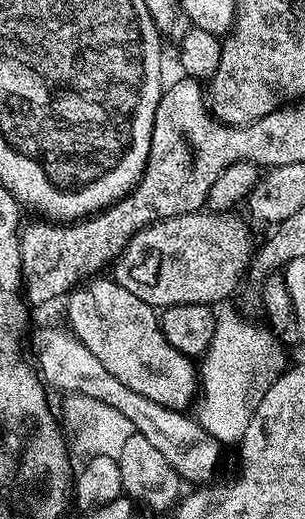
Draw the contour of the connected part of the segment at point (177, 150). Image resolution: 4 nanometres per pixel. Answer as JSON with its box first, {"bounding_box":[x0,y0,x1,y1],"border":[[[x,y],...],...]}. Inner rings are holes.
{"bounding_box":[21,78,269,305],"border":[[[180,78],[173,85],[166,87],[162,91],[161,97],[159,98],[159,106],[155,106],[155,122],[153,123],[153,129],[151,130],[151,146],[148,150],[148,162],[145,164],[144,174],[139,179],[136,187],[133,188],[128,195],[118,200],[112,206],[86,218],[76,222],[61,223],[61,222],[37,222],[41,224],[29,224],[26,223],[21,229],[21,282],[23,285],[23,296],[30,305],[33,304],[45,304],[48,300],[53,300],[56,296],[64,297],[66,294],[73,292],[78,285],[82,283],[86,278],[92,277],[105,263],[112,261],[118,257],[120,253],[126,248],[126,244],[137,235],[139,231],[145,227],[157,223],[163,219],[169,217],[175,217],[177,215],[183,215],[185,213],[191,213],[200,211],[206,200],[206,195],[209,193],[212,183],[215,182],[216,178],[219,178],[219,174],[233,164],[237,164],[239,161],[247,161],[249,163],[256,164],[259,168],[269,168],[269,156],[263,156],[263,148],[237,148],[237,140],[241,140],[241,136],[237,136],[237,126],[230,126],[221,123],[213,117],[210,105],[207,103],[207,92],[203,87],[202,81],[195,80],[192,78]]]}

